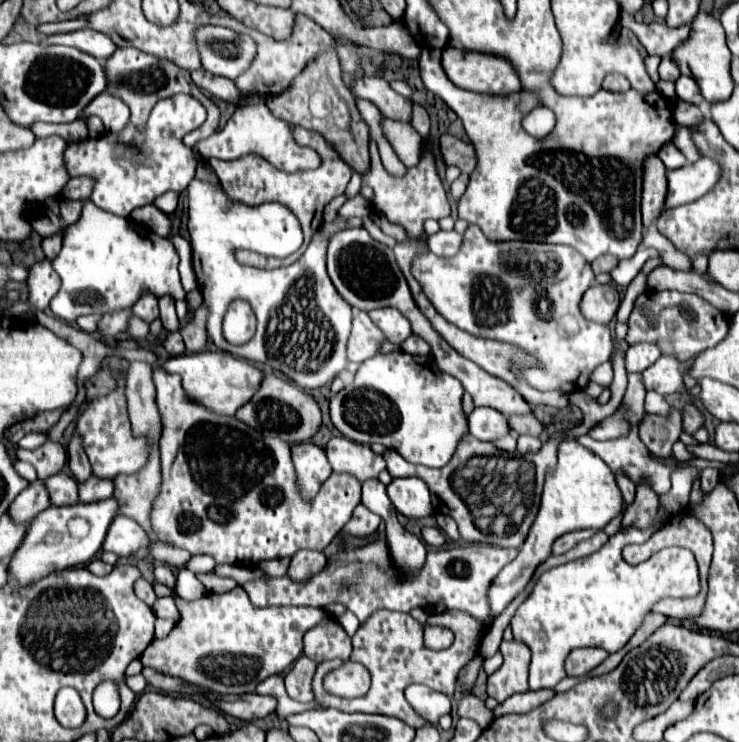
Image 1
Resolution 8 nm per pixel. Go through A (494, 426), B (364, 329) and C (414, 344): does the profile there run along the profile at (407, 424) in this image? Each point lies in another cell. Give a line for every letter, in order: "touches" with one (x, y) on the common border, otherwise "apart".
A: touches (467, 424)
B: touches (367, 359)
C: touches (414, 355)

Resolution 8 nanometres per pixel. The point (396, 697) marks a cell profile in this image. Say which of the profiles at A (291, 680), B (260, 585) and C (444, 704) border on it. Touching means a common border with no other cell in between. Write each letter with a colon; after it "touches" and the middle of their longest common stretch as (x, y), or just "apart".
A: touches (312, 682)
B: touches (468, 614)
C: touches (429, 688)

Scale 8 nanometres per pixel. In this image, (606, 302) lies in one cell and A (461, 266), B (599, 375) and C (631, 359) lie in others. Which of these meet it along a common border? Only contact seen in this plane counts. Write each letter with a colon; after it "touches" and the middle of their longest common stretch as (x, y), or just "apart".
A: touches (585, 315)
B: apart
C: apart

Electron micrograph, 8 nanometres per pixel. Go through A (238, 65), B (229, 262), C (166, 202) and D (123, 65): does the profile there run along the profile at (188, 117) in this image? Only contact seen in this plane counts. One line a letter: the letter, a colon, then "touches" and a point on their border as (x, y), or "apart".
A: apart
B: touches (189, 183)
C: touches (165, 194)
D: touches (170, 96)

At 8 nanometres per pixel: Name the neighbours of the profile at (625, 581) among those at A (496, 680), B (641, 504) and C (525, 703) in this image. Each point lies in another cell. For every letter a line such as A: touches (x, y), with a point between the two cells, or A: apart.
A: touches (529, 661)
B: touches (643, 526)
C: touches (541, 689)

